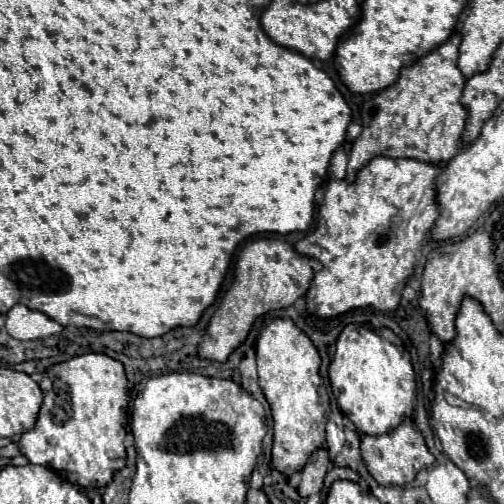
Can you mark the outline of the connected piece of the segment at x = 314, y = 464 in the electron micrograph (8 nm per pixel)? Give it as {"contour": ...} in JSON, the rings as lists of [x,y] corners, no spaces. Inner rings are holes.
{"contour":[[[324,448],[316,450],[302,470],[302,480],[298,484],[298,494],[304,496],[304,498],[308,498],[312,494],[318,494],[324,486],[324,476],[328,472],[328,466],[330,466],[328,450],[324,450]]]}

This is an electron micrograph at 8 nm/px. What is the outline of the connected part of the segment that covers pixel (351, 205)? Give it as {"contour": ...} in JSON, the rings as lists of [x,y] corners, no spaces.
{"contour":[[[376,156],[358,172],[354,184],[332,180],[326,186],[314,232],[294,244],[300,256],[318,260],[324,268],[314,274],[306,292],[306,310],[330,320],[348,310],[376,308],[390,312],[398,306],[414,254],[438,218],[434,182],[440,166]]]}

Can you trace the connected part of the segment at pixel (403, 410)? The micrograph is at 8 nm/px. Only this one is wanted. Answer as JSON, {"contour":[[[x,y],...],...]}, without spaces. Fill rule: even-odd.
{"contour":[[[348,324],[336,342],[336,354],[330,364],[330,382],[338,408],[362,434],[388,434],[412,416],[416,398],[414,368],[408,350],[388,328],[370,330],[362,324]]]}

